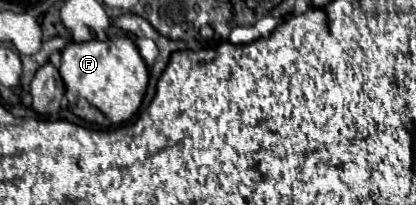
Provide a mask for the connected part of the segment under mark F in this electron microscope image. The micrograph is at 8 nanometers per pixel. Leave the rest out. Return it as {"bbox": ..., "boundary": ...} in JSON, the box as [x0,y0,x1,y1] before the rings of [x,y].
{"bbox":[59,38,149,126],"boundary":[[[131,38],[69,42],[61,54],[63,60],[59,74],[65,82],[65,96],[73,114],[83,120],[109,126],[127,122],[139,110],[149,82],[149,68]]]}

